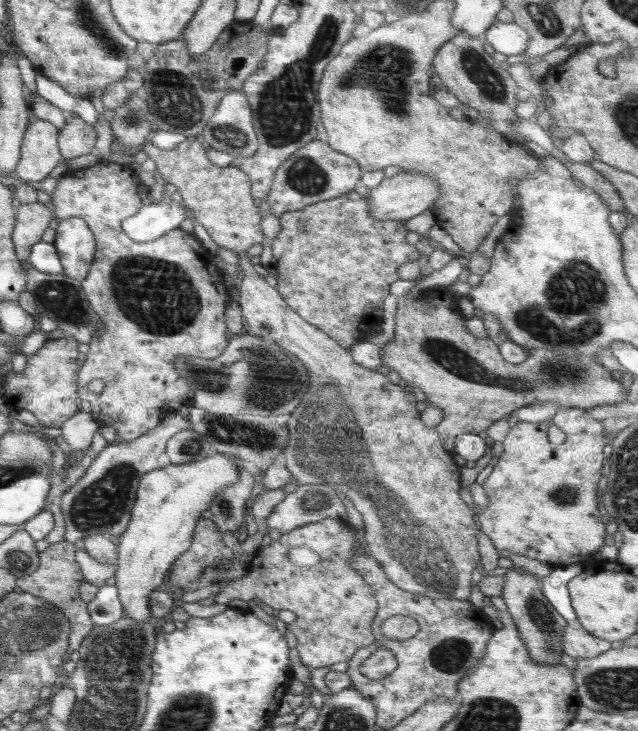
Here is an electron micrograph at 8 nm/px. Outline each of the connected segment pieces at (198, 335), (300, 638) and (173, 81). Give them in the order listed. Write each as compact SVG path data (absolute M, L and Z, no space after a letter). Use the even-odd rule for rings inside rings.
M99 162L96 165L85 167L83 169L76 169L74 171L67 172L63 176L59 176L57 180L57 186L51 196L50 208L53 214L59 219L68 220L70 218L82 218L90 231L93 231L93 235L96 241L96 250L94 253L94 260L92 261L89 273L86 278L81 281L84 292L86 293L87 299L93 308L93 311L102 318L104 326L106 326L106 334L96 333L88 346L86 361L78 371L77 380L77 394L83 401L90 402L91 404L91 415L94 420L97 420L103 426L110 426L118 434L118 438L122 438L123 442L131 442L136 440L139 436L146 434L149 430L152 430L158 423L160 423L166 413L179 412L185 410L190 400L193 398L192 388L190 383L186 379L179 377L177 370L174 368L174 361L178 357L197 357L214 359L222 354L226 345L229 343L226 339L228 334L228 327L225 323L225 310L227 304L231 300L227 286L225 285L224 276L218 270L218 267L214 261L215 254L210 253L206 248L202 247L202 243L197 239L194 234L184 232L184 230L177 227L172 231L168 231L163 234L160 238L154 239L152 242L134 242L125 232L122 230L122 222L130 216L134 216L143 206L148 206L154 202L150 198L148 187L144 186L136 177L134 172L137 169L131 167L131 165ZM92 380L103 380L105 387L100 393L93 393L88 390L88 384Z
M332 518L295 528L289 533L282 533L276 542L272 541L268 547L263 547L254 554L247 565L249 572L246 577L228 582L226 586L223 586L216 595L215 602L228 606L228 603L236 598L246 602L258 598L265 605L274 609L275 614L282 610L293 612L296 615L296 620L291 624L286 624L286 627L292 636L296 636L297 646L294 650L299 652L300 662L314 668L324 668L338 664L338 662L348 662L356 650L377 642L371 629L378 609L374 592L358 571L349 565L359 547L354 535L355 532L346 521L336 521ZM302 546L308 546L312 552L316 552L320 556L320 562L316 566L294 566L294 562L288 558L290 550L302 548Z
M253 19L244 22L230 21L211 48L197 55L188 52L186 41L181 37L158 44L154 56L145 64L146 72L142 76L143 87L140 92L150 110L154 131L168 130L180 132L185 138L199 138L221 99L232 90L240 91L244 82L258 72L260 60L263 60L268 50L268 34L261 27Z

